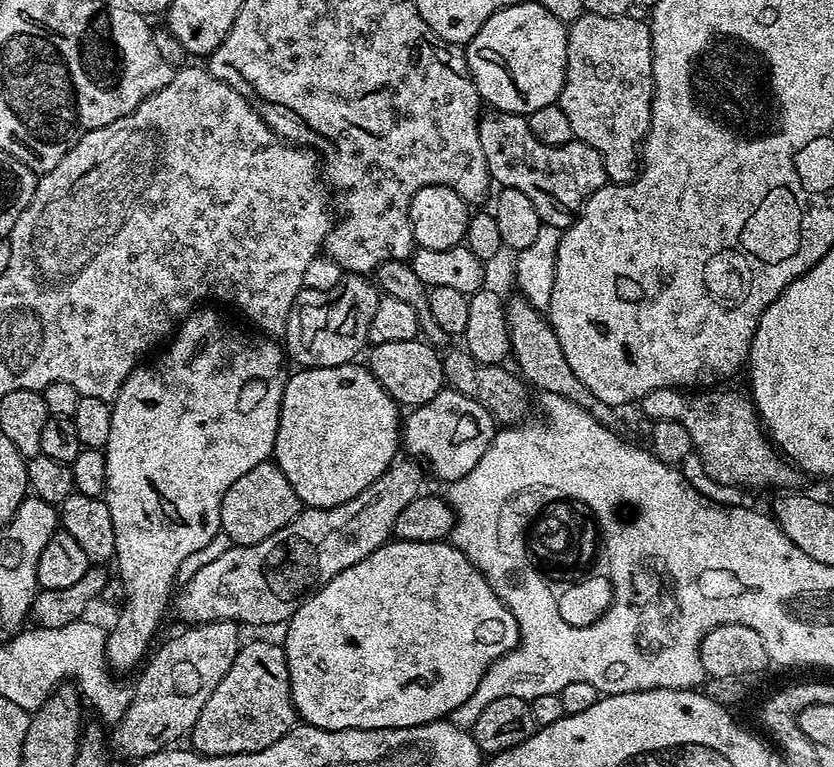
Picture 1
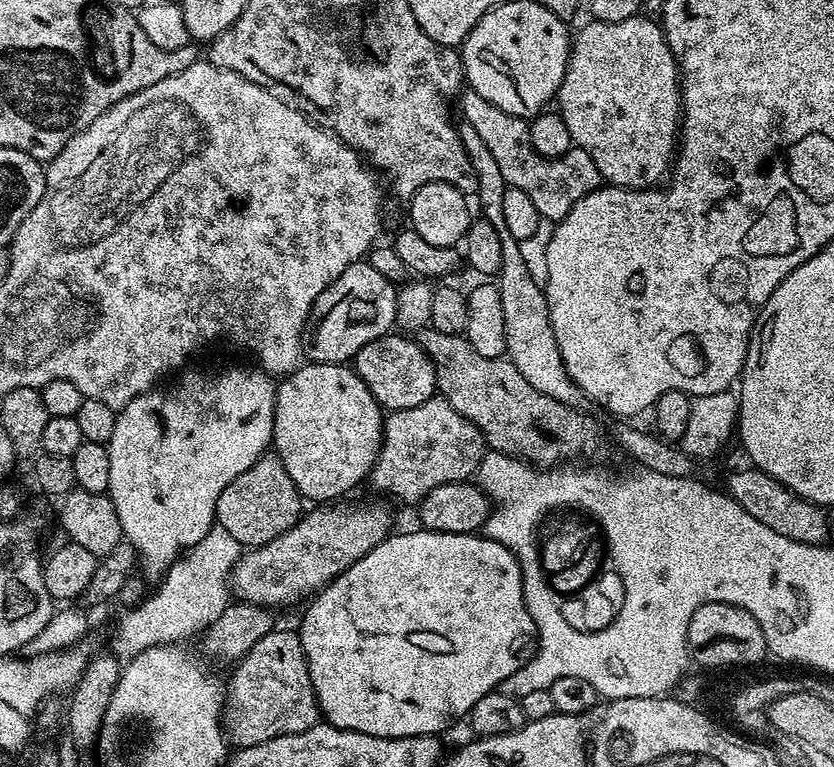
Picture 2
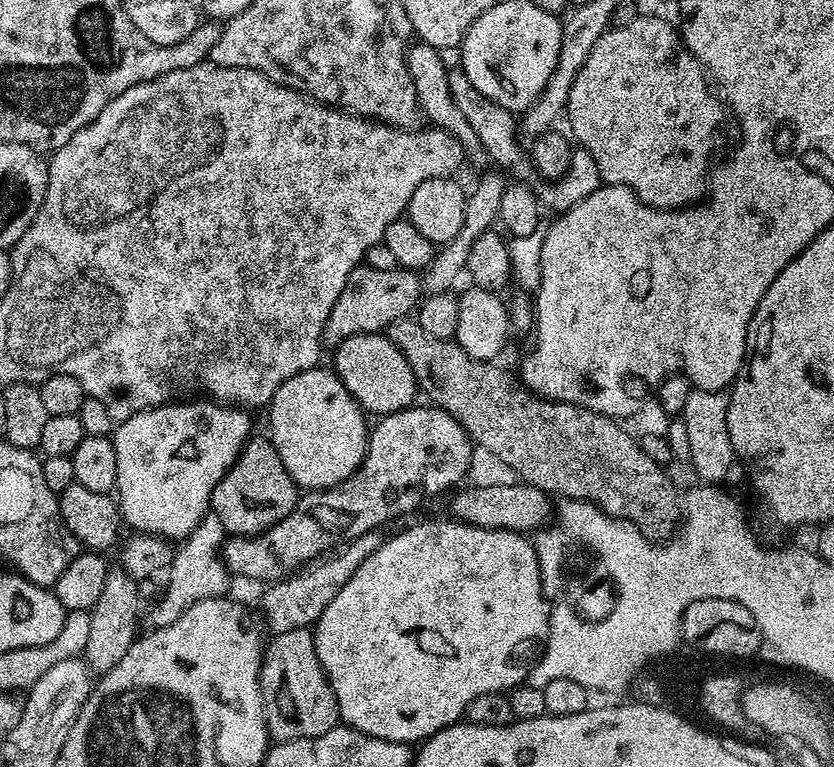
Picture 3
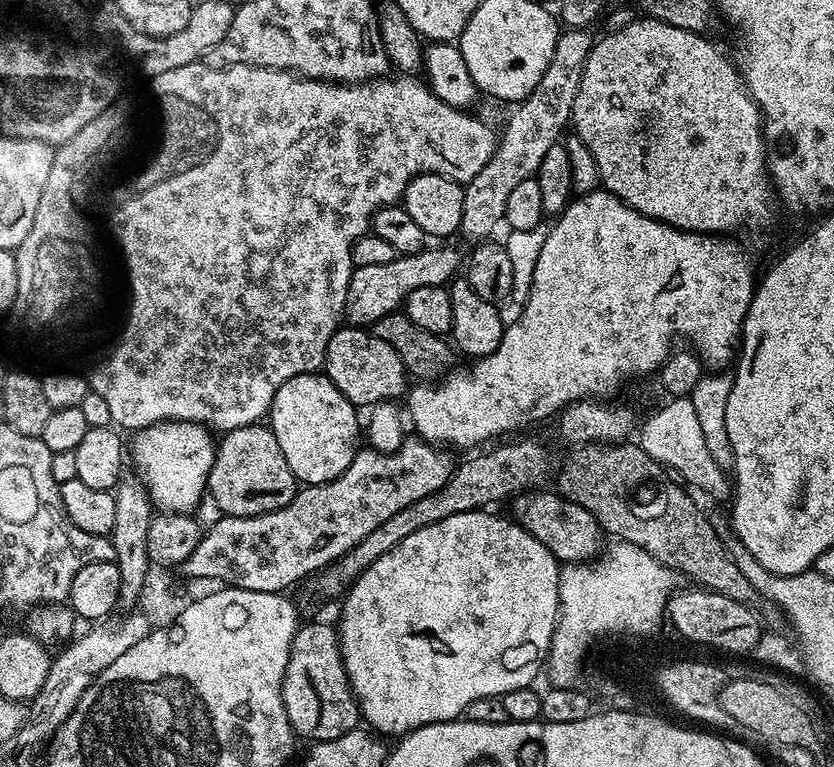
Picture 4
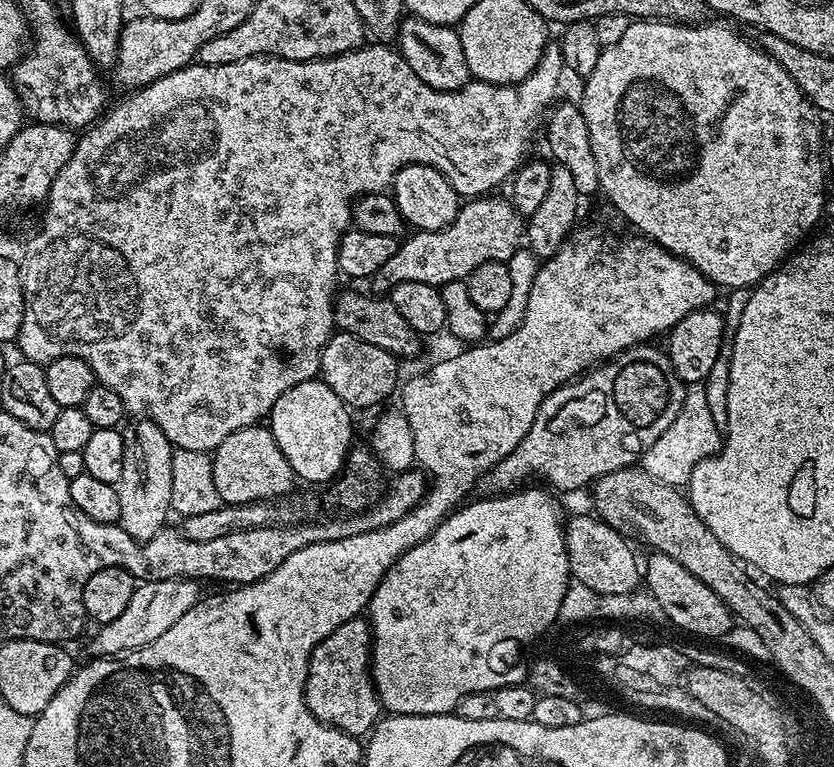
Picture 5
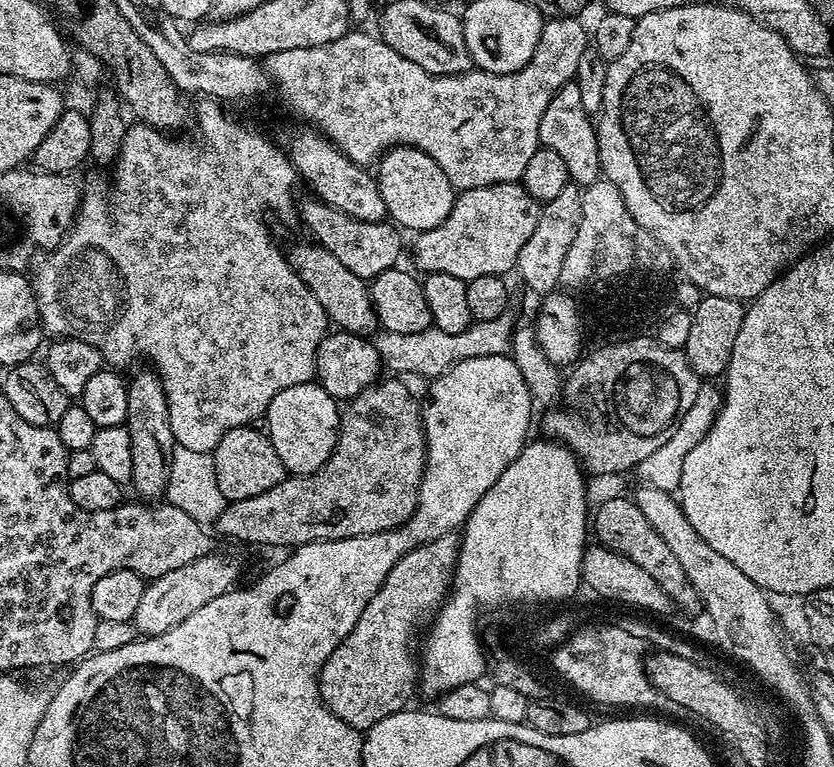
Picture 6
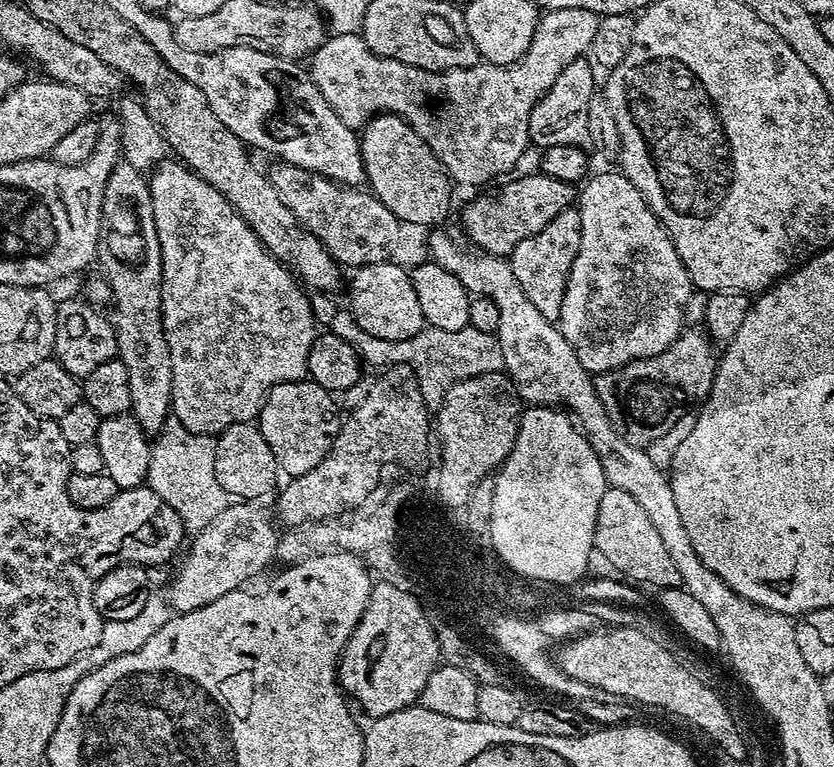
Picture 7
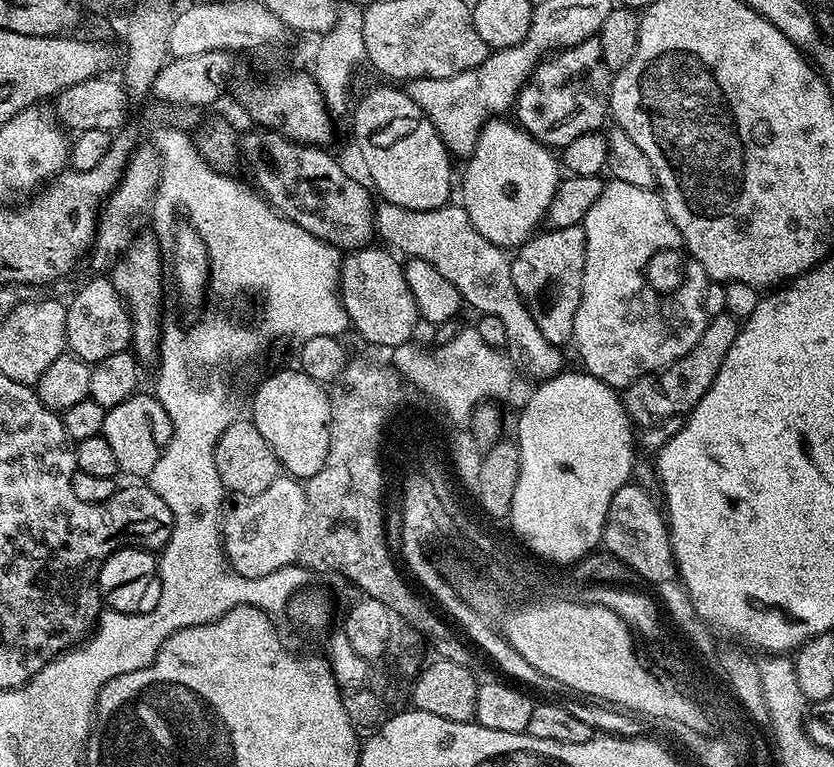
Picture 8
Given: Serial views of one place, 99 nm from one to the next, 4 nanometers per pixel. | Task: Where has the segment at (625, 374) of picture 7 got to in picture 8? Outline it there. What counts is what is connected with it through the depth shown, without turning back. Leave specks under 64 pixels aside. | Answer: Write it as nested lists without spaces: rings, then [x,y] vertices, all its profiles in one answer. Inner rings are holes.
[[[720,310],[717,316],[709,319],[708,327],[698,338],[698,342],[690,351],[670,366],[661,368],[659,372],[651,372],[638,378],[633,384],[623,389],[624,408],[633,425],[660,425],[671,416],[687,414],[696,407],[696,403],[710,390],[722,362],[726,362],[726,354],[730,346],[734,346],[734,338],[738,338],[741,321],[729,316],[727,311]]]

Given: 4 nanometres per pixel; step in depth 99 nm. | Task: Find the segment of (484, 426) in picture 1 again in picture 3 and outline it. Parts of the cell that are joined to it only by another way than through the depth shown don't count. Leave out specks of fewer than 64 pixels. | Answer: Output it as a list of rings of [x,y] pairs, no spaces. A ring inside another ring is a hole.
[[[413,406],[389,416],[379,417],[375,421],[376,424],[371,425],[364,460],[355,474],[338,486],[323,488],[320,492],[305,491],[297,499],[289,516],[257,536],[228,536],[222,549],[222,562],[228,567],[229,573],[233,577],[245,576],[248,580],[279,582],[317,558],[331,553],[337,546],[351,542],[367,532],[383,529],[382,526],[387,520],[404,516],[407,512],[414,511],[419,504],[442,495],[444,491],[447,493],[455,489],[472,464],[474,441],[464,429],[464,425],[459,424],[449,412],[443,412],[435,406],[427,407]]]

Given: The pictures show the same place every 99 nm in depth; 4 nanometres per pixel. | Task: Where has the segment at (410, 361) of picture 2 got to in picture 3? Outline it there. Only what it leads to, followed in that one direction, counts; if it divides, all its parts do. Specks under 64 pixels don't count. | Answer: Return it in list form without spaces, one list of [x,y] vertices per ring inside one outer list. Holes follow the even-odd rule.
[[[379,332],[354,334],[343,340],[342,343],[335,345],[333,352],[336,353],[333,354],[332,361],[330,361],[331,367],[365,413],[372,415],[373,412],[373,417],[379,418],[400,412],[404,408],[413,407],[415,400],[412,399],[418,396],[418,385],[414,378],[414,370],[410,370],[410,362],[406,362],[404,352],[398,350],[398,346],[394,346],[394,342],[390,342],[387,335]]]

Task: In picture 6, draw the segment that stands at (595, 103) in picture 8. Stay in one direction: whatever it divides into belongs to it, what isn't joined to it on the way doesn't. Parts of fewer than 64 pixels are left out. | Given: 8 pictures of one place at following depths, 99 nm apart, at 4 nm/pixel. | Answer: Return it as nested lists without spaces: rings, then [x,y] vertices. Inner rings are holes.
[[[574,82],[563,84],[550,98],[546,114],[542,114],[540,123],[540,143],[543,147],[554,150],[566,162],[566,170],[571,183],[587,186],[601,179],[600,159],[598,158],[598,138],[593,117],[582,106],[582,97]]]

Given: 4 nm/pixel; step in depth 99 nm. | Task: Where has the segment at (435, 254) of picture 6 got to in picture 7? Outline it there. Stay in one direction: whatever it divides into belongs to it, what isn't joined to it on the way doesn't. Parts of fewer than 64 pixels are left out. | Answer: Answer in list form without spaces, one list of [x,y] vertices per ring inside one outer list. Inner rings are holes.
[[[539,170],[533,172],[533,176],[520,176],[517,180],[510,181],[497,196],[480,196],[465,206],[462,232],[477,248],[495,256],[511,257],[514,246],[518,246],[518,242],[522,242],[522,238],[530,238],[534,234],[538,234],[538,230],[545,228],[551,219],[558,218],[558,214],[562,214],[562,210],[573,207],[578,196],[577,189],[573,185],[558,182],[556,178],[545,176]]]

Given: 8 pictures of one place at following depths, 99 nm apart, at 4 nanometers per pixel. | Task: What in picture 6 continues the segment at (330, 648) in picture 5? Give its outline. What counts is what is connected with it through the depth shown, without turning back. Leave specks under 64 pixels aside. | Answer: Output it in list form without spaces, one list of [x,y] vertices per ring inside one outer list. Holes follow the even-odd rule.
[[[451,532],[398,558],[378,594],[366,602],[366,610],[362,610],[354,630],[326,658],[320,671],[320,697],[351,728],[373,728],[382,718],[409,707],[408,699],[418,688],[418,656],[414,650],[412,653],[412,639],[416,627],[435,617],[447,597],[459,553],[460,536]]]

